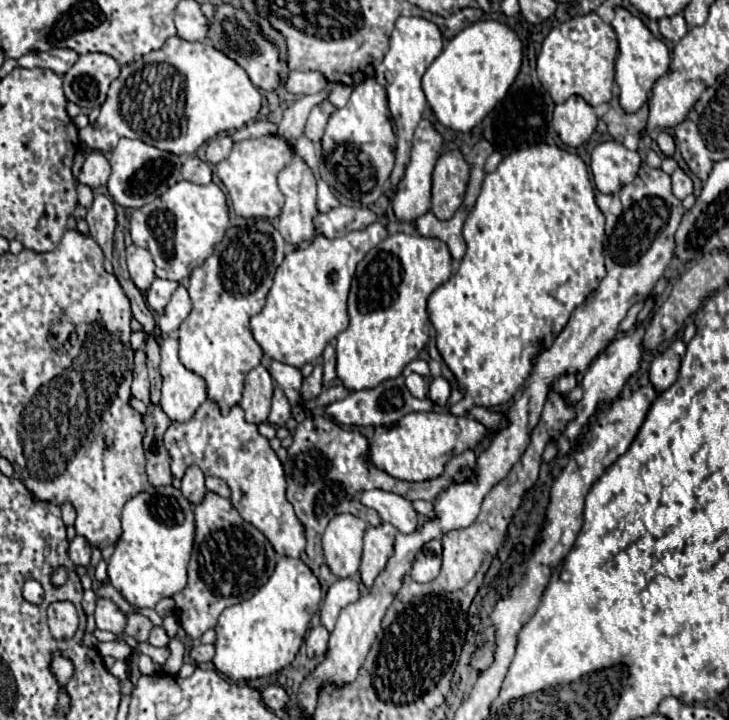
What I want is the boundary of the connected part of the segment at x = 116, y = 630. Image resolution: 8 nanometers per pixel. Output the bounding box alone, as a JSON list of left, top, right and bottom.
[96,599,126,635]

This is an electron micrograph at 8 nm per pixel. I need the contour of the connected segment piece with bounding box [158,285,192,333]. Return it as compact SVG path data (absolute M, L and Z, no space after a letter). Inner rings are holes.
M180 285L174 291L170 303L166 305L162 317L158 319L158 325L160 325L162 333L174 333L174 331L178 331L180 323L188 317L190 309L192 309L192 301L188 297L188 291L186 291L184 285Z

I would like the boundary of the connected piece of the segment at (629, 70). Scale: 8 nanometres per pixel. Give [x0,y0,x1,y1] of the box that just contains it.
[612,7,670,113]

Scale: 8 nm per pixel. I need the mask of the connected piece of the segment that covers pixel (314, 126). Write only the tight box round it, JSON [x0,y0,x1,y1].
[304,101,336,143]

